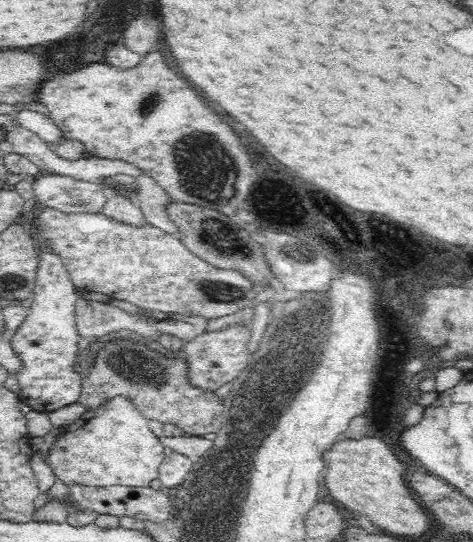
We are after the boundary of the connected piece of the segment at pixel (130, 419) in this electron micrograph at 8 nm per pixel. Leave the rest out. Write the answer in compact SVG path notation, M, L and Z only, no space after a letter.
M116 397L109 400L103 407L90 411L84 416L84 421L75 426L59 428L51 448L45 452L46 464L50 466L59 482L67 486L82 484L83 486L142 486L149 487L150 483L158 478L158 468L165 456L164 446L157 435L149 428L145 418L126 399Z

